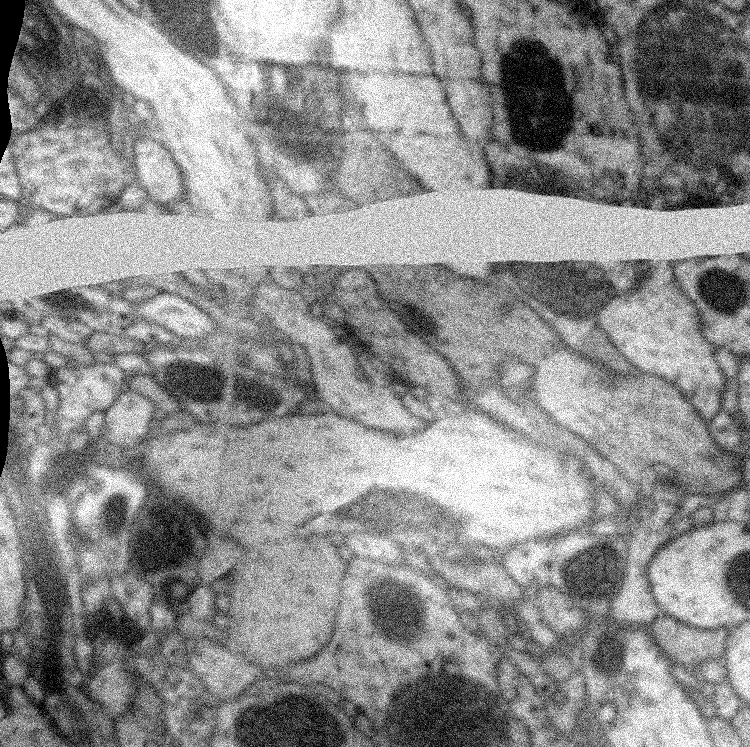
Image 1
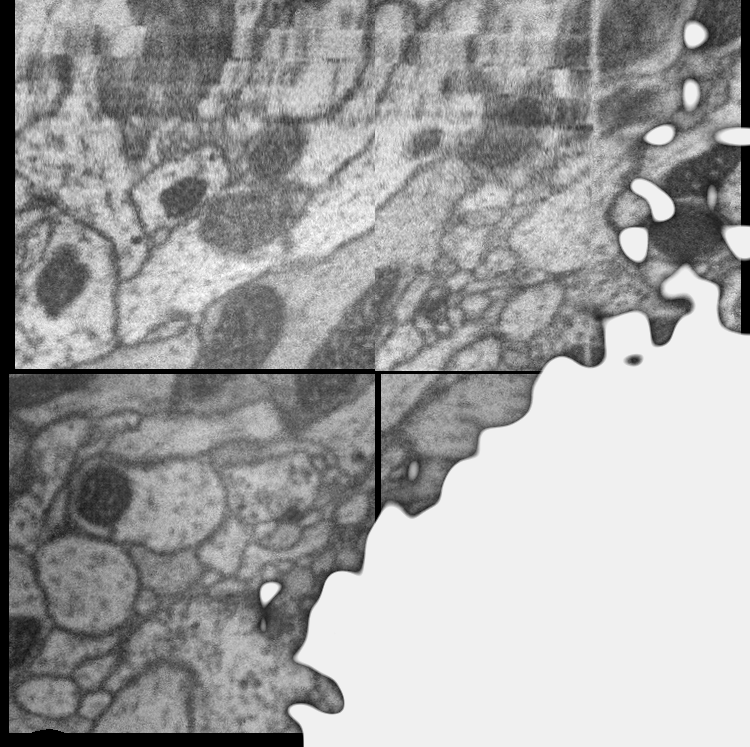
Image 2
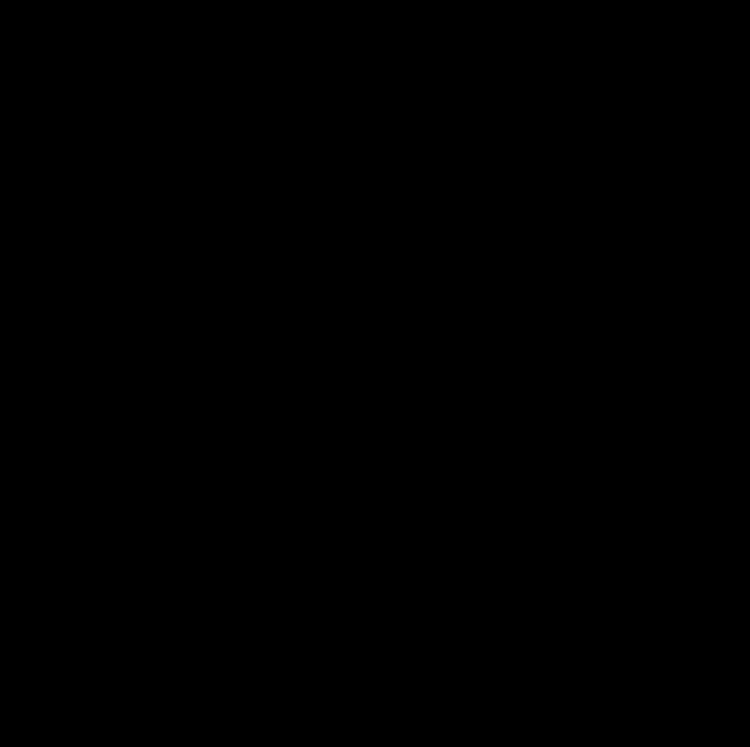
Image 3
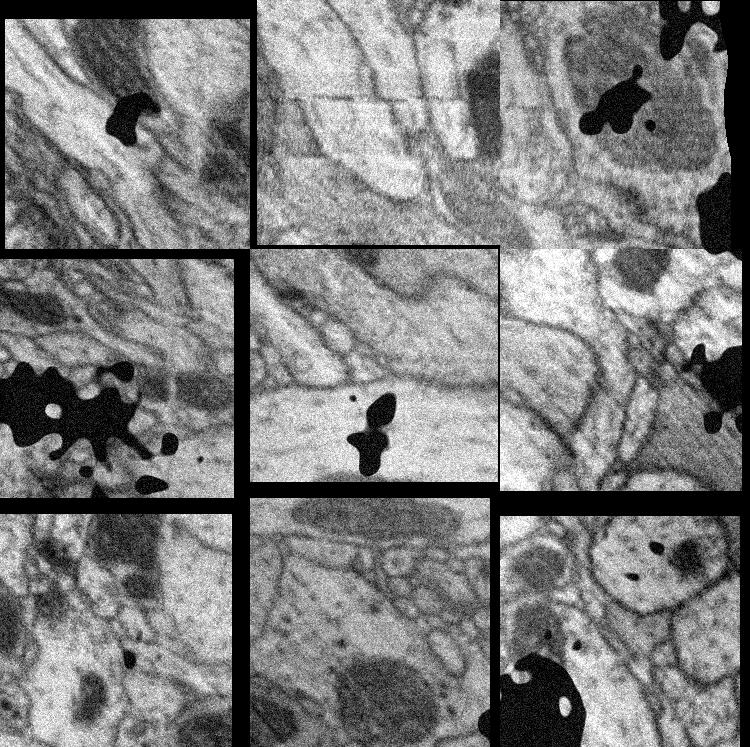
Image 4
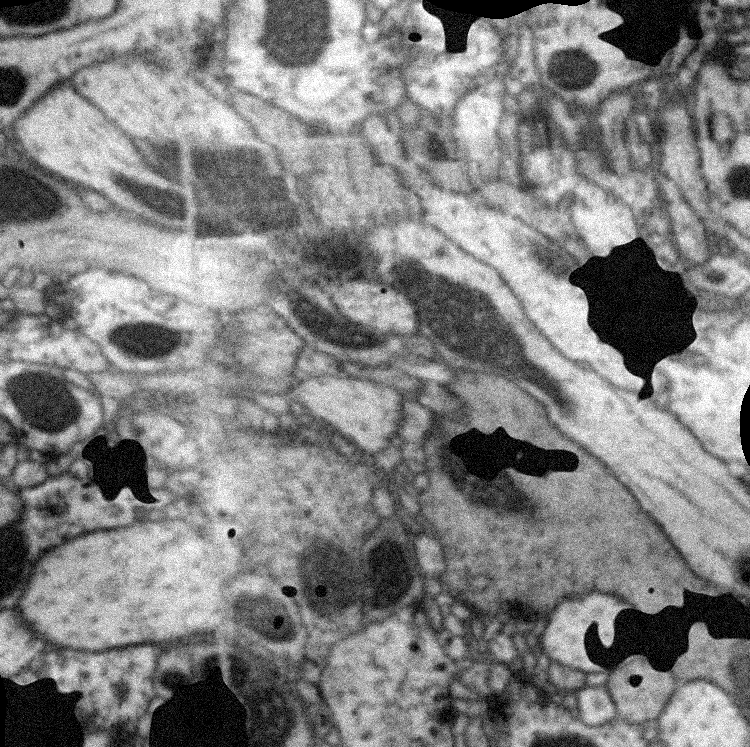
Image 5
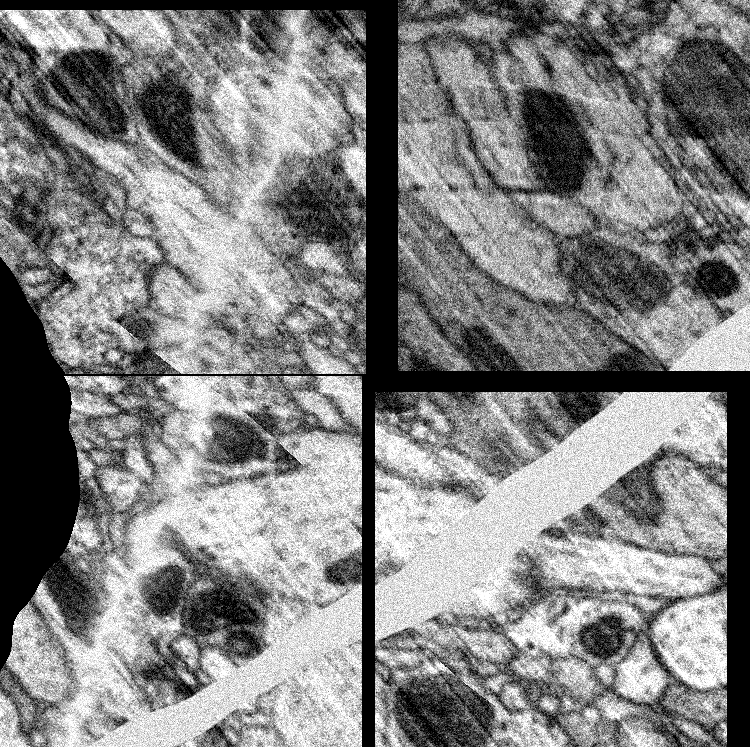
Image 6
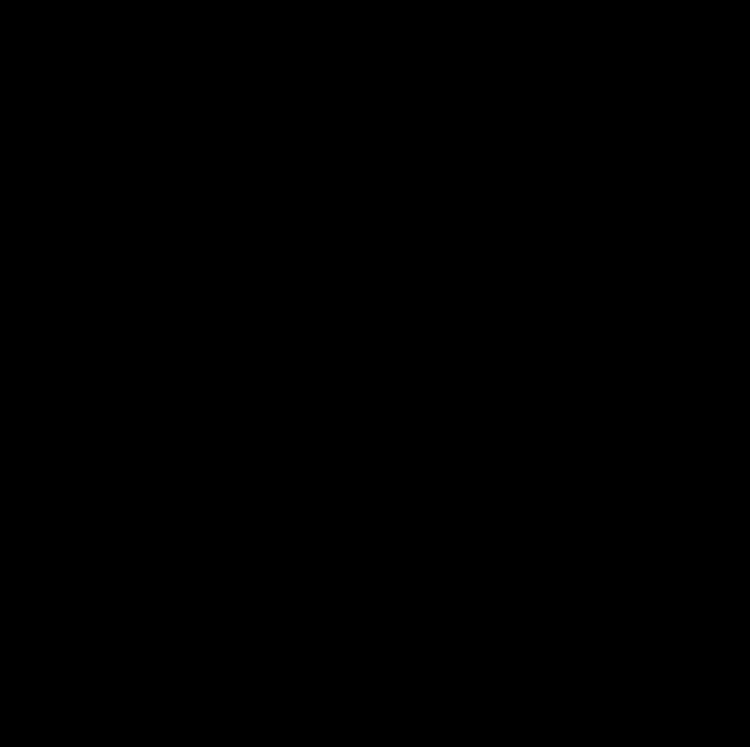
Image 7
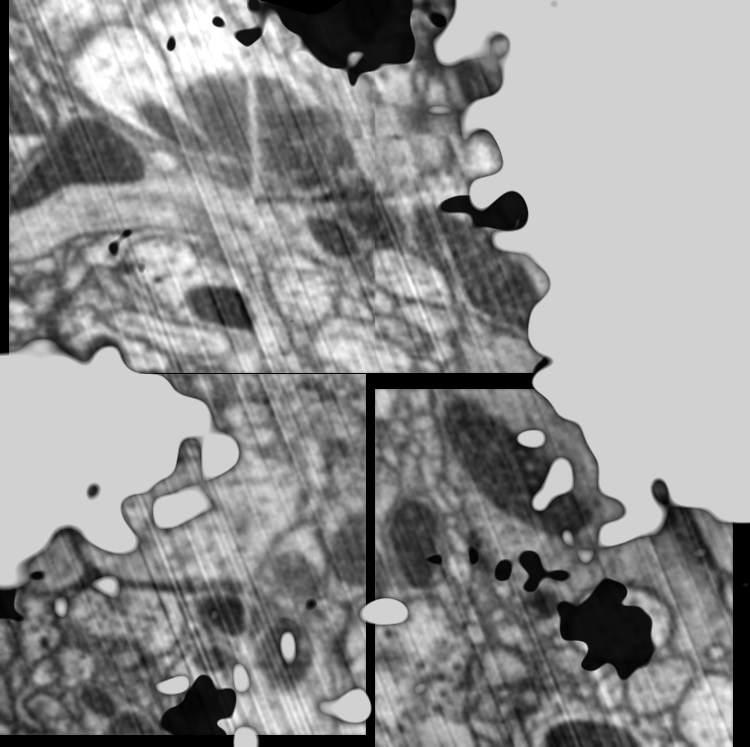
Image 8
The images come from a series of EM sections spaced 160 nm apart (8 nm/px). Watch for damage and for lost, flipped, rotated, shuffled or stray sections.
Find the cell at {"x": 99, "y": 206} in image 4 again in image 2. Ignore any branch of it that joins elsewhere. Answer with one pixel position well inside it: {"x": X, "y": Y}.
{"x": 634, "y": 207}

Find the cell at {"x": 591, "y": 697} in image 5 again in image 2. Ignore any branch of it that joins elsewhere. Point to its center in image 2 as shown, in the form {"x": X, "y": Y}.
{"x": 221, "y": 552}

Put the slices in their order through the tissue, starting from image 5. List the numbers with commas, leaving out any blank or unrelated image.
5, 8, 2, 6, 1, 4

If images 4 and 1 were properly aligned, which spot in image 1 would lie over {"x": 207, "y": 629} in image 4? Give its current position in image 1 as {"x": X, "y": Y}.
{"x": 282, "y": 612}

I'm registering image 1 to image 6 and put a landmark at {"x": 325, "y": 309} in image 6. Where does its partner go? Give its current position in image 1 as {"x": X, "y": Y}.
{"x": 320, "y": 287}

